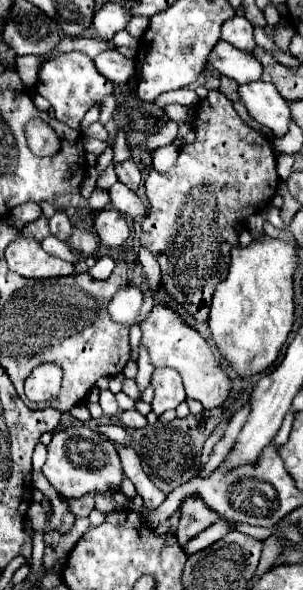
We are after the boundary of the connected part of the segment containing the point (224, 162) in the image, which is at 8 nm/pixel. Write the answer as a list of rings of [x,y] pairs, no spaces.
[[[208,92],[208,96],[194,106],[192,130],[196,134],[196,142],[180,148],[174,168],[168,174],[153,170],[145,180],[144,188],[150,200],[150,212],[142,220],[140,242],[144,246],[150,246],[150,250],[154,252],[162,268],[162,284],[166,286],[166,290],[198,320],[208,320],[212,292],[216,284],[226,278],[230,266],[230,248],[238,244],[238,234],[232,226],[258,212],[264,202],[268,204],[278,190],[280,178],[276,174],[274,146],[238,116],[232,102],[222,92]]]

